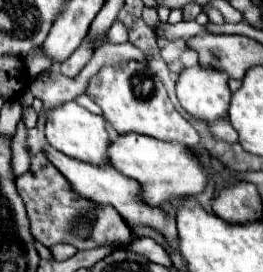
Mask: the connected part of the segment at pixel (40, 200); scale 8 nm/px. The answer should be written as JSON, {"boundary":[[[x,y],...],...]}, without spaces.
{"boundary":[[[44,120],[28,132],[28,146],[32,152],[30,170],[16,178],[16,188],[26,204],[26,212],[30,218],[30,228],[34,238],[44,246],[56,246],[60,242],[72,244],[78,250],[92,250],[100,246],[110,246],[114,242],[128,242],[134,238],[130,226],[120,218],[120,214],[112,206],[100,206],[86,198],[80,198],[68,180],[48,162],[44,154],[44,146],[48,146],[44,134]]]}

